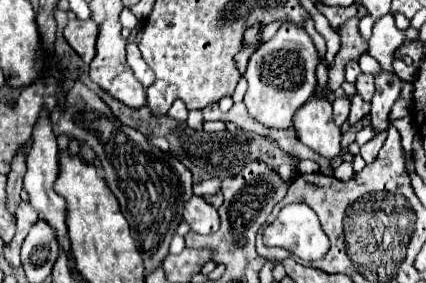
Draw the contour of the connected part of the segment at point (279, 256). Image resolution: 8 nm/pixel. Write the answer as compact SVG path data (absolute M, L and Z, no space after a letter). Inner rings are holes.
M256 238L256 249L259 255L268 260L282 261L285 258L293 257L288 250L279 247L268 247L261 242L261 238Z

